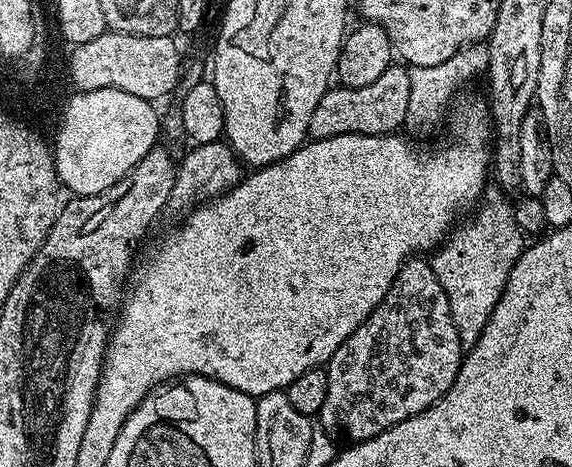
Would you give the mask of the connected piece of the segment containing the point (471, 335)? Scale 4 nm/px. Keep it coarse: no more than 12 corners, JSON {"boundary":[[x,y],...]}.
{"boundary":[[492,202],[428,259],[463,348],[528,243]]}

